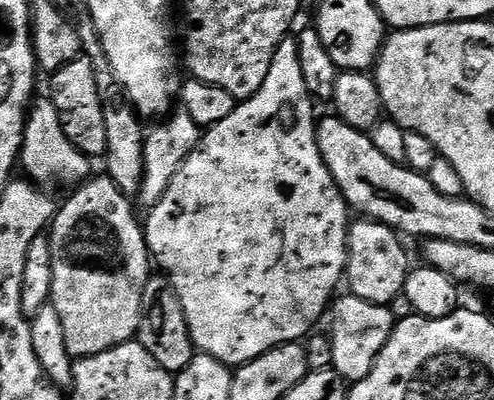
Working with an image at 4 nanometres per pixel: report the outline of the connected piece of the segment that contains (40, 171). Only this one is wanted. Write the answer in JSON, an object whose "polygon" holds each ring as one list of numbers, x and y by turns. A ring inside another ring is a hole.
{"polygon":[[38,97,32,103,31,109,25,119,25,135,23,136,23,144,21,145,20,165,25,165,25,170,30,179,34,183,40,184,45,188,53,188,49,186,69,186,76,187,78,184,86,181,90,177,89,162,80,154,78,143,71,137,70,131,61,122,62,111,59,109,58,103,52,97]]}

